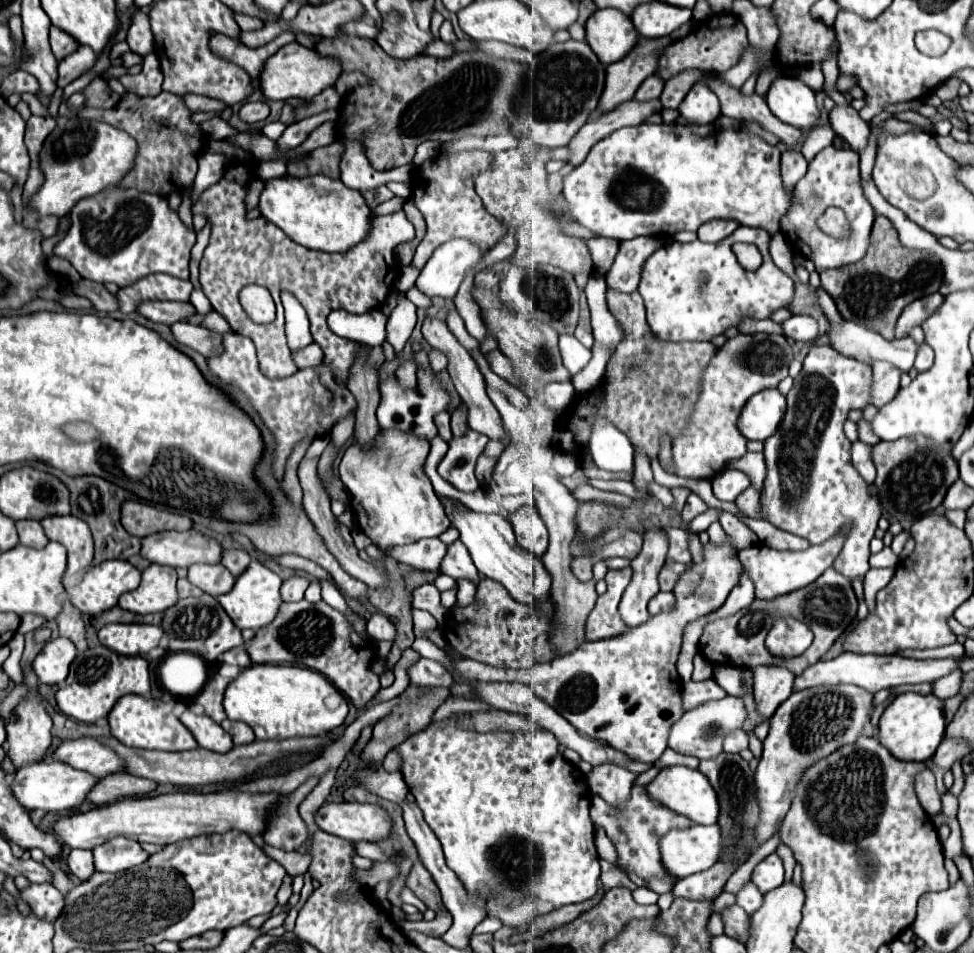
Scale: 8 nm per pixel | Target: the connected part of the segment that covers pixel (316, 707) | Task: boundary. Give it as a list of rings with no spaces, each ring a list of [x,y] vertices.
[[[251,665],[225,691],[223,709],[229,719],[247,723],[257,739],[291,739],[327,735],[347,717],[347,699],[321,675],[307,667]]]

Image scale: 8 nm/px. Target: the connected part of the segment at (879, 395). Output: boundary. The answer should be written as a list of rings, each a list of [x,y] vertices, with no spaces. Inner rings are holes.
[[[873,361],[871,367],[873,367],[873,399],[871,399],[871,403],[875,407],[883,407],[899,391],[901,369],[891,365],[889,361]]]

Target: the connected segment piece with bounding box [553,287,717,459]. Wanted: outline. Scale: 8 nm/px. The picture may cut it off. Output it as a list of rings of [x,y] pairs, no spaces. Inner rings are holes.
[[[607,287],[607,307],[609,307],[611,315],[619,321],[619,325],[623,327],[625,337],[617,345],[617,351],[613,353],[613,357],[609,359],[601,383],[593,391],[577,395],[573,399],[573,403],[563,411],[563,415],[559,415],[557,431],[553,435],[553,447],[559,451],[565,451],[565,453],[575,453],[575,441],[577,441],[577,447],[581,453],[589,445],[593,423],[597,419],[607,419],[611,425],[615,425],[619,431],[623,431],[629,437],[635,453],[645,453],[649,459],[653,459],[659,455],[663,435],[669,435],[671,439],[675,439],[687,427],[691,413],[695,409],[699,391],[701,391],[703,371],[709,365],[711,357],[717,353],[717,347],[713,343],[699,343],[699,341],[695,341],[695,343],[655,341],[655,337],[651,337],[651,333],[647,329],[647,321],[643,317],[645,305],[643,305],[639,291],[633,291],[627,295],[627,293]]]

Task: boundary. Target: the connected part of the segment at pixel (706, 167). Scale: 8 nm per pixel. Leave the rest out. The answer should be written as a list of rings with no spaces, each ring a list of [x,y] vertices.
[[[641,123],[637,127],[623,127],[595,143],[587,159],[565,177],[563,193],[579,225],[619,241],[639,235],[665,237],[679,231],[697,231],[711,219],[733,219],[739,225],[759,227],[773,235],[781,231],[781,219],[795,203],[795,193],[783,187],[779,155],[779,147],[745,131],[717,131],[717,135],[699,137],[685,125]]]

